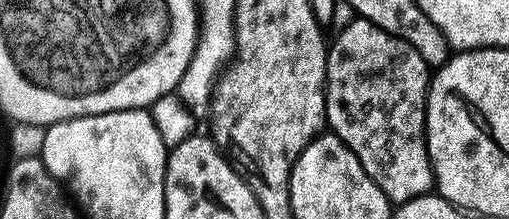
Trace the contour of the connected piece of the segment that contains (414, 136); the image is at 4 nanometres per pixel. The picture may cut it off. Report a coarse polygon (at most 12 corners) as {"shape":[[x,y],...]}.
{"shape":[[358,16],[325,58],[328,128],[390,203],[434,188],[431,69]]}

